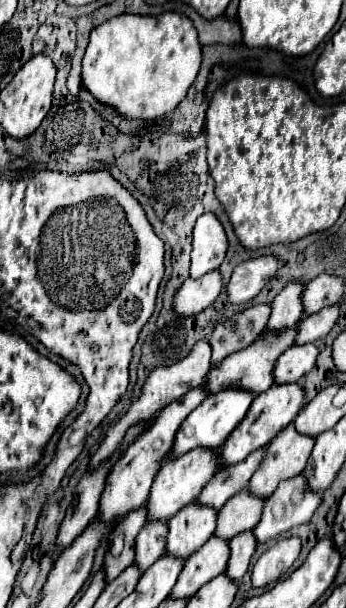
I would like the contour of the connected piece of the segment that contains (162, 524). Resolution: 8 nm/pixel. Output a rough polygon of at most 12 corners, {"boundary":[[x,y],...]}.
{"boundary":[[167,520],[141,528],[137,566],[147,570],[165,552]]}

